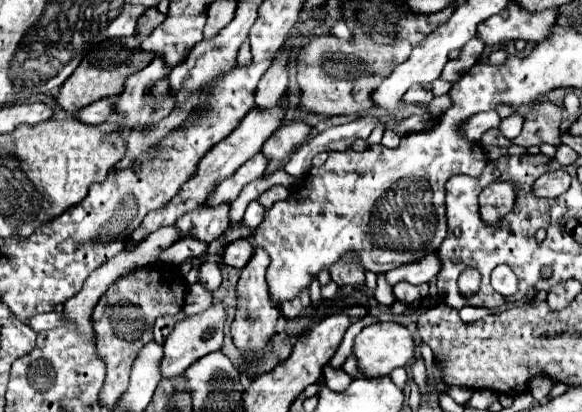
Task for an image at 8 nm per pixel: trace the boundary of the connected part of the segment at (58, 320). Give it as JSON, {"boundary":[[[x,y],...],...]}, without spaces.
{"boundary":[[[52,311],[52,313],[40,313],[36,317],[32,317],[28,321],[28,325],[38,333],[38,331],[48,331],[48,329],[54,329],[58,325],[66,325],[66,315],[64,313],[58,313],[58,311]]]}

